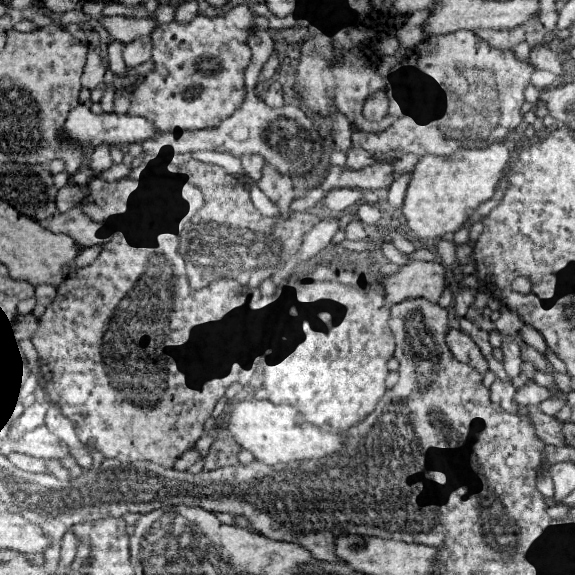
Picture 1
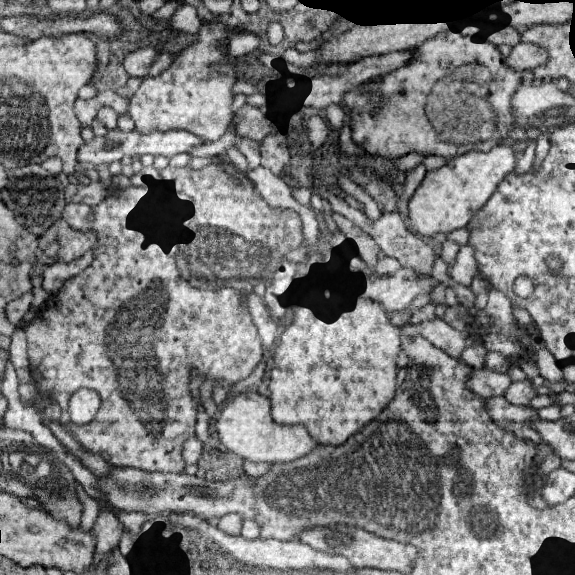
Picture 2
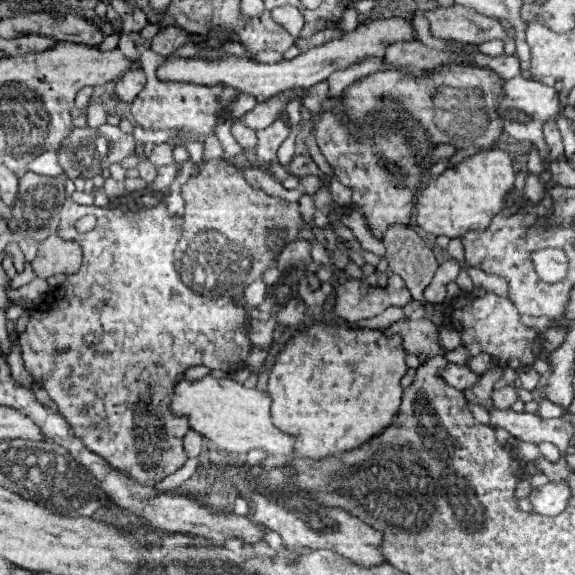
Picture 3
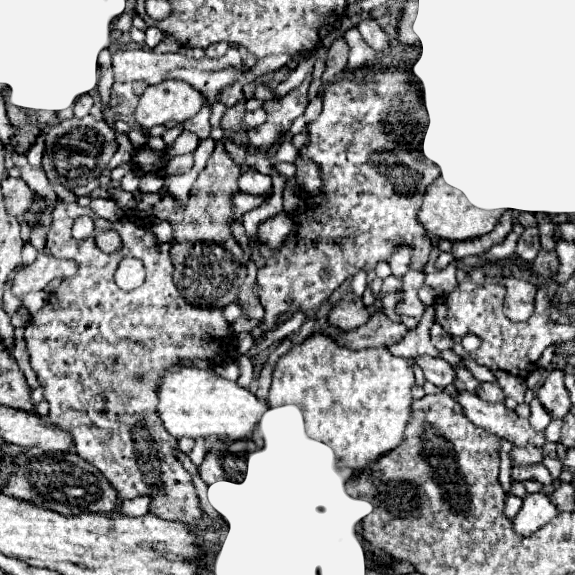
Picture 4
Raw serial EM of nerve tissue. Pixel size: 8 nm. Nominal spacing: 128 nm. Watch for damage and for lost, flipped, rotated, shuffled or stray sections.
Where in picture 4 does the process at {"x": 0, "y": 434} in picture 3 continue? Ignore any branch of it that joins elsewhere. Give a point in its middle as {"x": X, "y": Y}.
{"x": 22, "y": 428}

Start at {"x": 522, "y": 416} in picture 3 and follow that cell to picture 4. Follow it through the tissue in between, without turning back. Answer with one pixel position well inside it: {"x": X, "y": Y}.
{"x": 494, "y": 416}

